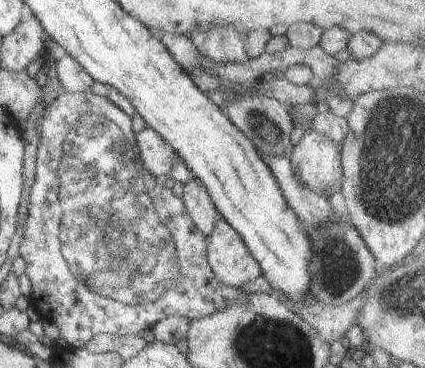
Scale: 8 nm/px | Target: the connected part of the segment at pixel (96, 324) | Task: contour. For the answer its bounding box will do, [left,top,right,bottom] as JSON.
[21,91,247,349]

